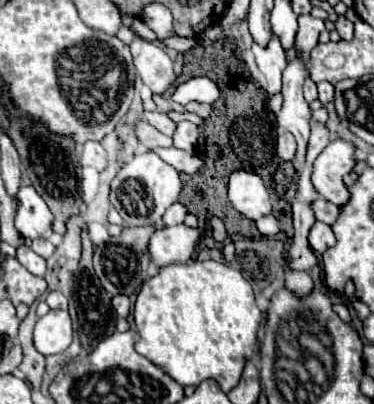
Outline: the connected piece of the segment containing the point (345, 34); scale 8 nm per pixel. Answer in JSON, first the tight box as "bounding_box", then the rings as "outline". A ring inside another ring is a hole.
{"bounding_box":[336,16,354,40],"outline":[[[340,16],[338,18],[338,22],[336,22],[336,30],[338,30],[338,34],[340,34],[340,38],[342,40],[352,40],[352,36],[354,36],[354,24],[352,22],[348,22],[344,16]]]}

